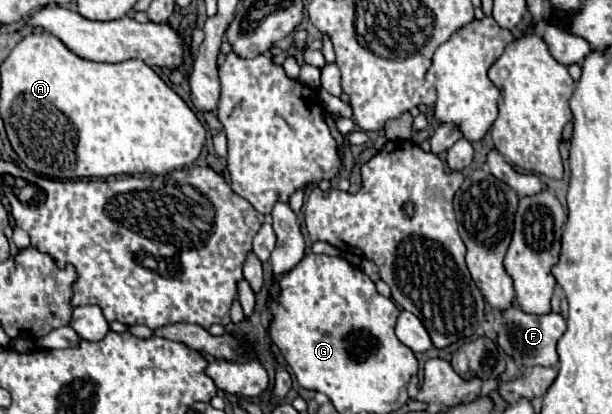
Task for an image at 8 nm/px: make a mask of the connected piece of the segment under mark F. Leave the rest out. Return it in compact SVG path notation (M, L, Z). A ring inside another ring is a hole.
M512 302L510 310L502 310L500 318L502 318L502 328L498 332L496 344L516 364L522 364L522 366L552 366L552 368L558 366L556 344L566 330L566 320L562 318L562 314L556 314L556 312L548 312L548 314L542 314L542 316L526 314L524 310L520 310L520 306L516 302Z

